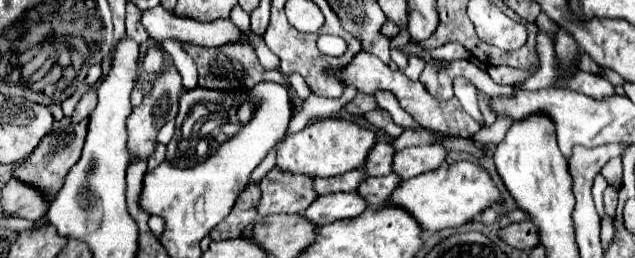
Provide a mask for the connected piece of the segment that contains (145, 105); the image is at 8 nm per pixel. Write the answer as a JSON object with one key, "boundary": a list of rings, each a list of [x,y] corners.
{"boundary":[[[166,67],[162,73],[158,73],[156,83],[152,85],[152,89],[146,93],[144,101],[140,107],[136,107],[130,117],[126,119],[126,129],[128,129],[128,153],[130,153],[130,163],[134,163],[134,159],[144,159],[148,161],[150,155],[156,151],[156,135],[162,129],[164,123],[172,121],[176,117],[178,111],[178,99],[182,93],[182,79],[180,73],[176,71],[176,67]]]}

